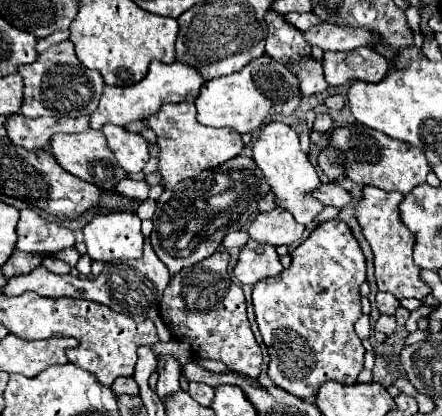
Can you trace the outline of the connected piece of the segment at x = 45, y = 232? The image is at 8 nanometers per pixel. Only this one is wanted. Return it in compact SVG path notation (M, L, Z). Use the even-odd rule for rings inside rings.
M32 209L20 211L18 221L18 243L16 249L28 253L44 253L44 251L60 251L74 245L72 231L52 221L42 219Z

